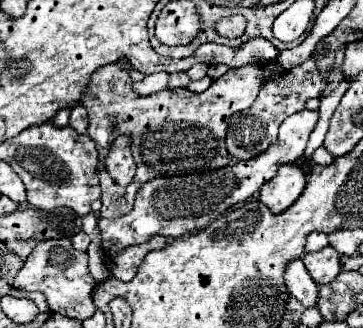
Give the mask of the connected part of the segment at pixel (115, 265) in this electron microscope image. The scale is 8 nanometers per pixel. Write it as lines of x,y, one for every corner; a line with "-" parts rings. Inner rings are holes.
153,236
153,240
149,240
141,246
125,248
121,254
117,254
109,260
111,276
115,276
117,280
123,280
123,282
133,280
133,276
141,264
141,260
145,258
145,254
155,250
155,248
165,248
165,244
167,244
167,240
163,236

